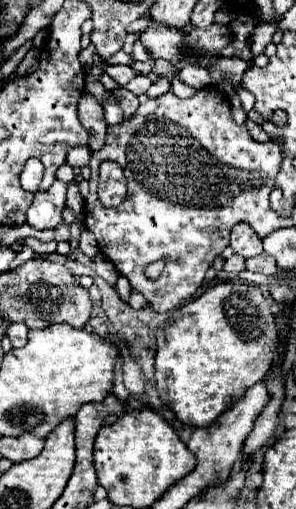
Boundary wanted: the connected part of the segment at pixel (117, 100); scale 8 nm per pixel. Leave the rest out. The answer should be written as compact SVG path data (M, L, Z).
M87 72L85 90L99 100L99 104L103 106L103 112L105 112L105 120L109 124L119 124L123 120L129 120L139 106L139 100L133 92L129 92L123 86L119 86L117 90L107 90L101 84L101 80L93 78L91 72Z

